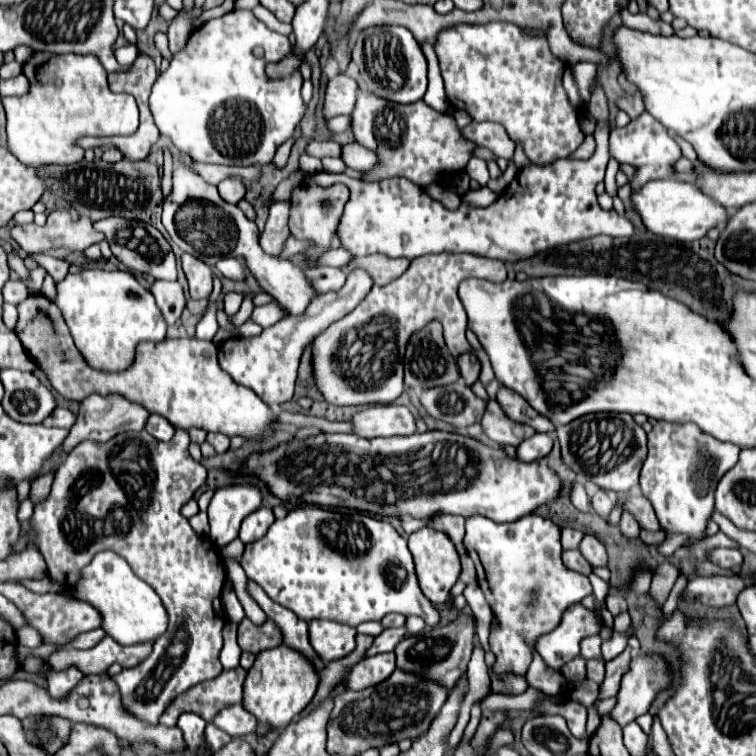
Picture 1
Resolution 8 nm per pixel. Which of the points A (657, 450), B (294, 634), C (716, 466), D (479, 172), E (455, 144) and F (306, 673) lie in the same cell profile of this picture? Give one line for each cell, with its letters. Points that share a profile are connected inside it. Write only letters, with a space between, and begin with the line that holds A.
A C
B
D
E
F

